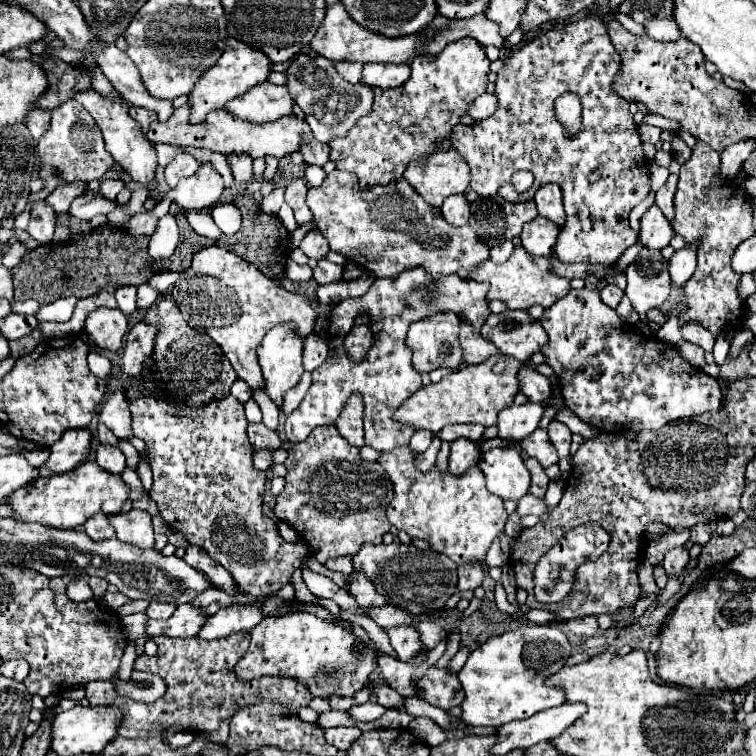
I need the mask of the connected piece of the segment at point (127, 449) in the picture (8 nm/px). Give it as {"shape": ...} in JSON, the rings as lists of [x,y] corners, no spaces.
{"shape":[[[117,439],[119,441],[119,449],[125,453],[125,457],[127,457],[127,463],[135,469],[137,467],[137,461],[139,461],[139,453],[137,453],[137,449],[129,443],[129,439]]]}

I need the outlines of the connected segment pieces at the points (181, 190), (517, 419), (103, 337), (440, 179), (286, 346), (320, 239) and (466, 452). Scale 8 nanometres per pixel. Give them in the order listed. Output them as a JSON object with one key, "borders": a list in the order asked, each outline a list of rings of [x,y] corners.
{"borders":[[[[201,163],[193,177],[181,179],[175,189],[167,193],[177,205],[187,211],[201,211],[213,207],[223,193],[223,179],[211,163]]],[[[525,403],[525,405],[511,405],[509,409],[503,409],[499,413],[497,429],[499,439],[505,441],[503,447],[509,447],[525,439],[529,433],[533,433],[545,413],[545,405],[539,403]]],[[[97,307],[89,313],[85,331],[91,335],[95,345],[117,351],[123,345],[123,337],[127,333],[127,317],[117,307]]],[[[455,149],[433,153],[425,165],[415,161],[409,163],[403,177],[425,199],[427,205],[437,209],[443,205],[445,197],[465,193],[471,179],[467,161]]],[[[277,325],[261,341],[257,349],[259,365],[265,377],[265,389],[277,407],[283,405],[283,395],[293,389],[303,373],[301,339],[291,333],[291,327]]],[[[309,231],[307,237],[301,241],[301,251],[309,257],[309,259],[325,259],[327,253],[329,253],[329,245],[325,241],[325,237],[319,233],[319,231]]],[[[459,437],[457,441],[451,443],[451,457],[449,457],[449,471],[455,475],[461,475],[463,471],[467,471],[471,465],[475,465],[479,461],[479,447],[477,443]]]]}

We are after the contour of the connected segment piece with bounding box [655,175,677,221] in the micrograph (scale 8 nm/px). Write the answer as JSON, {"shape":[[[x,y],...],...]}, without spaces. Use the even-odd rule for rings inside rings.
{"shape":[[[671,175],[667,183],[655,193],[655,203],[669,221],[673,221],[673,193],[675,191],[677,191],[677,175]]]}

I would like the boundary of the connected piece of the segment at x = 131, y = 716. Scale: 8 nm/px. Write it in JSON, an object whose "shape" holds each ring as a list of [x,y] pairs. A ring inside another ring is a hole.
{"shape":[[[247,631],[231,633],[221,639],[205,641],[201,637],[187,639],[169,639],[155,637],[159,645],[159,653],[155,657],[141,655],[135,659],[135,671],[149,671],[159,675],[167,683],[167,691],[153,703],[135,703],[133,699],[119,697],[111,681],[95,681],[85,685],[87,701],[91,707],[117,707],[123,715],[121,727],[117,727],[117,735],[121,737],[161,737],[169,739],[173,733],[189,731],[189,733],[207,733],[207,739],[215,743],[227,743],[229,739],[229,721],[237,709],[245,705],[253,705],[253,701],[281,701],[287,713],[299,713],[301,707],[307,707],[313,699],[305,683],[287,679],[287,677],[263,677],[257,681],[237,681],[235,665],[248,650],[250,635]]]}

